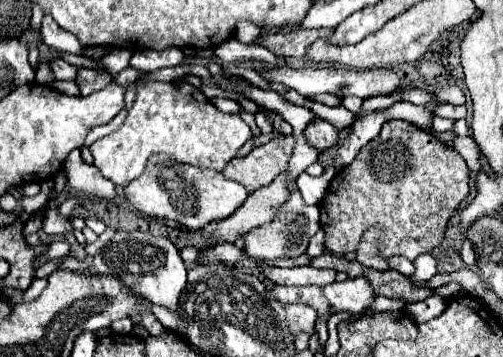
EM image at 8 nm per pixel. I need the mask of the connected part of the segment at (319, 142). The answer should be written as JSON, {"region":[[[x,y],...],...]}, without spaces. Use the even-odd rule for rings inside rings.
{"region":[[[314,119],[312,123],[306,125],[304,137],[306,137],[306,141],[308,141],[310,147],[322,151],[326,147],[332,147],[338,141],[338,131],[328,121]]]}

